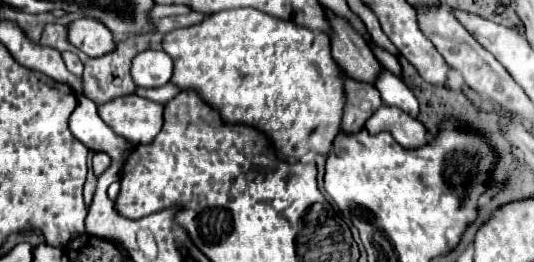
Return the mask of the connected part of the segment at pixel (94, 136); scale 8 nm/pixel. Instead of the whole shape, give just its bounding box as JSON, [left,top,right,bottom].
[69,95,133,161]

